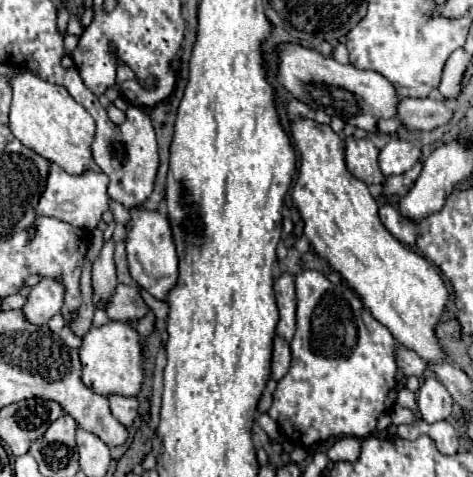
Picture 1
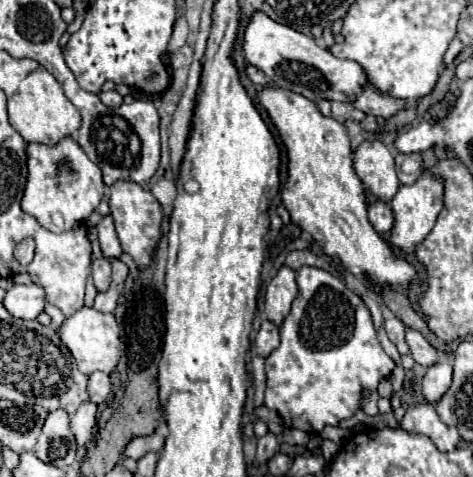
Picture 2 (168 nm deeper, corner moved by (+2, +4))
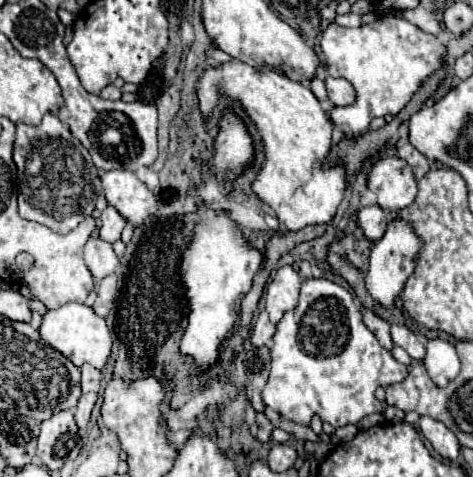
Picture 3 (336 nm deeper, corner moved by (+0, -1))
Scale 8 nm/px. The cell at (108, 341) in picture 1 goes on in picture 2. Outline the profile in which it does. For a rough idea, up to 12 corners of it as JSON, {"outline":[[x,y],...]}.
{"outline":[[82,307],[58,335],[84,375],[120,361],[112,313]]}

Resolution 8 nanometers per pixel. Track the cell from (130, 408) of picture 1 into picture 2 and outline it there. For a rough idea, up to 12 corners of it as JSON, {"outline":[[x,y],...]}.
{"outline":[[92,373],[88,383],[90,401],[108,405],[114,399],[106,373]]}

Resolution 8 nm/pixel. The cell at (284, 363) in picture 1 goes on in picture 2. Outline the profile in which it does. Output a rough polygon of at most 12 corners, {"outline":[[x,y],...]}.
{"outline":[[262,321],[254,339],[256,353],[266,359],[280,345],[278,327]]}

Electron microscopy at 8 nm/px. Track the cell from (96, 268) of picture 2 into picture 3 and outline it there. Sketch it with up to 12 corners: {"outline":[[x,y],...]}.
{"outline":[[90,238],[86,266],[96,280],[112,274],[118,256],[110,242]]}

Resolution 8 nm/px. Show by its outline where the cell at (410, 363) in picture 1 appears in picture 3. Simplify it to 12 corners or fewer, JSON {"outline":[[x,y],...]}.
{"outline":[[362,310],[362,322],[390,350],[390,324],[372,310]]}

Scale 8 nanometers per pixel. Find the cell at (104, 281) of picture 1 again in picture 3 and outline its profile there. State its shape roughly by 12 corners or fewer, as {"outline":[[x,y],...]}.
{"outline":[[114,206],[100,216],[100,238],[120,240],[126,220]]}

